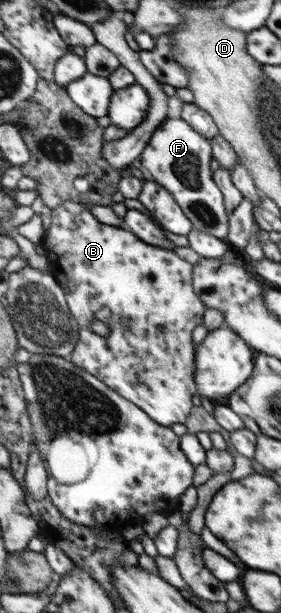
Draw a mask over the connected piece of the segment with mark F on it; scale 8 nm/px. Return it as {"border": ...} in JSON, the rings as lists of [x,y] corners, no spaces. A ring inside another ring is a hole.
{"border":[[[165,119],[163,124],[154,130],[141,157],[141,163],[147,168],[151,179],[166,188],[174,196],[174,200],[182,205],[185,215],[193,222],[193,230],[226,239],[228,214],[225,202],[222,202],[223,193],[220,192],[219,186],[214,184],[216,180],[212,180],[212,150],[210,142],[204,136],[184,120]]]}

